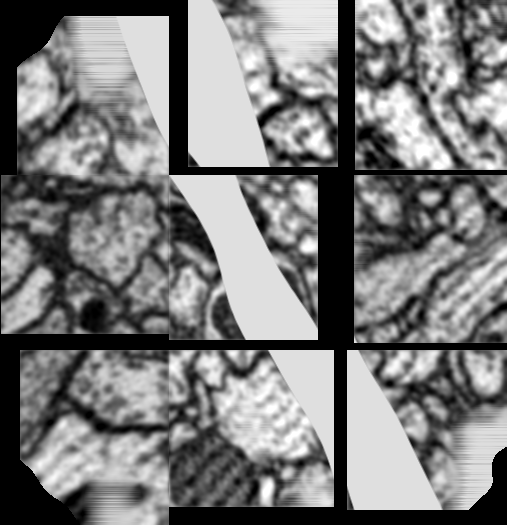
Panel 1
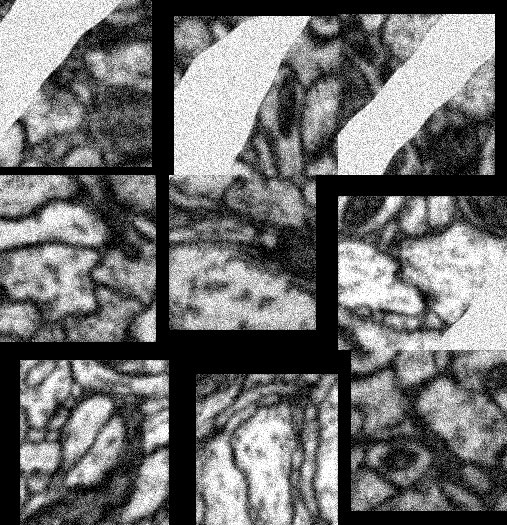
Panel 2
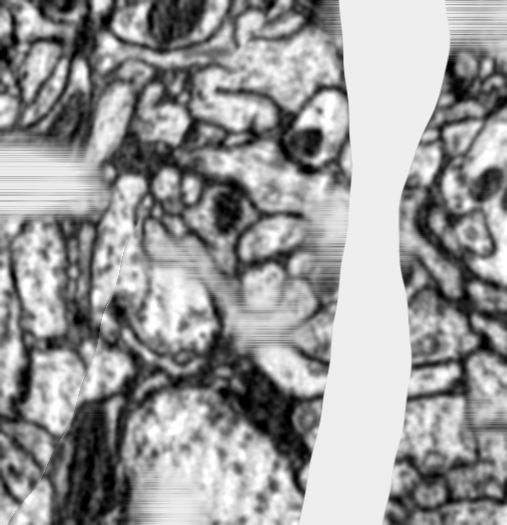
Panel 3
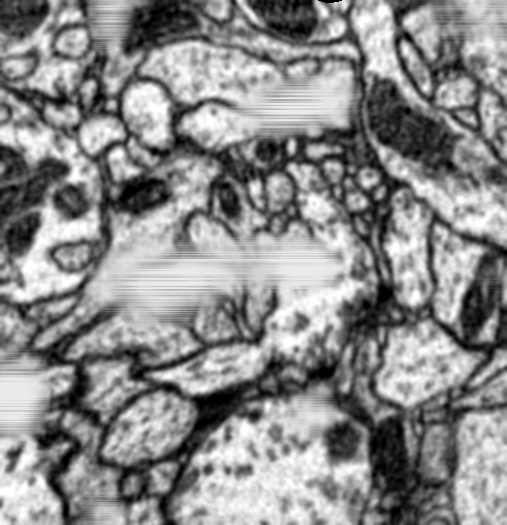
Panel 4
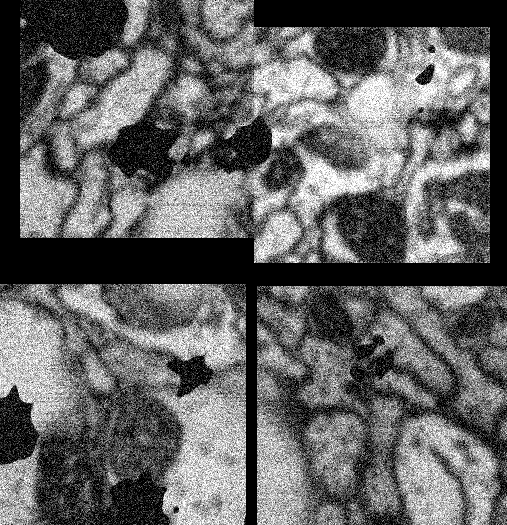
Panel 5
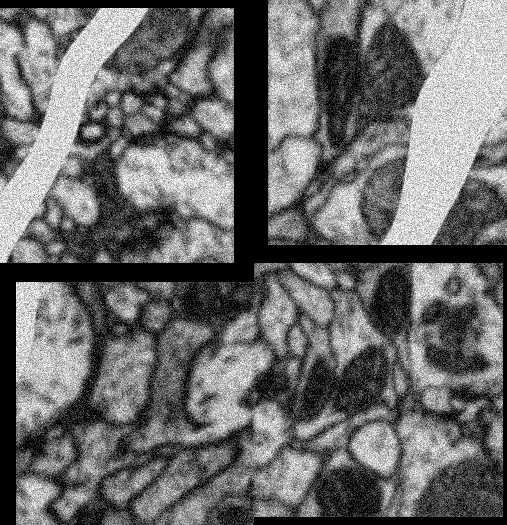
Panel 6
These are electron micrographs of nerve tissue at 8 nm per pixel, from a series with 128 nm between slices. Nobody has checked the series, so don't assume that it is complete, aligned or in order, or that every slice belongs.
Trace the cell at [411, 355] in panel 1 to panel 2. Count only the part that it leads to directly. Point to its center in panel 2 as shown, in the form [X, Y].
[355, 273]

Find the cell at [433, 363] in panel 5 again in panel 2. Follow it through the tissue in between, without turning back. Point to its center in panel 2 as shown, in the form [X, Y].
[17, 187]

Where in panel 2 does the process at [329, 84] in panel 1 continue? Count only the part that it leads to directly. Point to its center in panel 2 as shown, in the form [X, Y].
[263, 449]

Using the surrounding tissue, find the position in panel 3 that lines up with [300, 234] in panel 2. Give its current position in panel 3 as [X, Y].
[266, 383]

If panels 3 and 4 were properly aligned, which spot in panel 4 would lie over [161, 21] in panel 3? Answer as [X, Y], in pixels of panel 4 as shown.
[299, 25]

